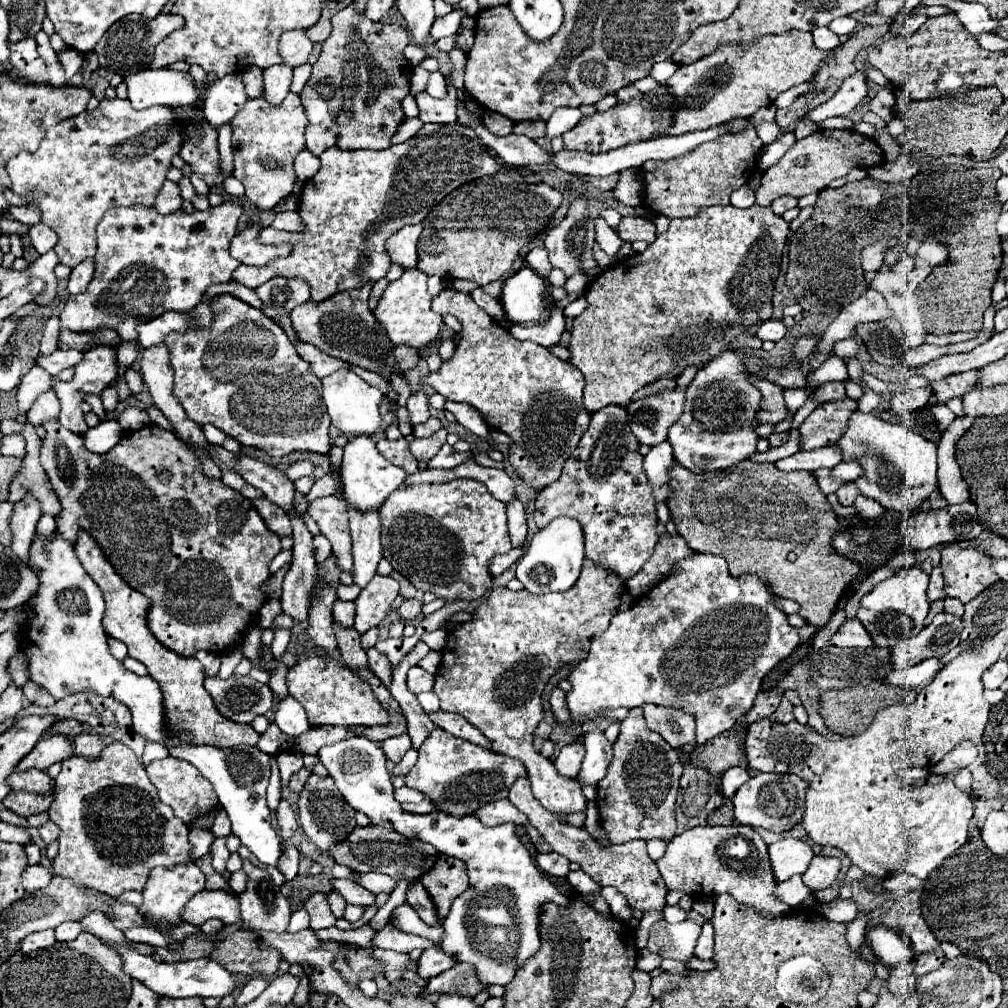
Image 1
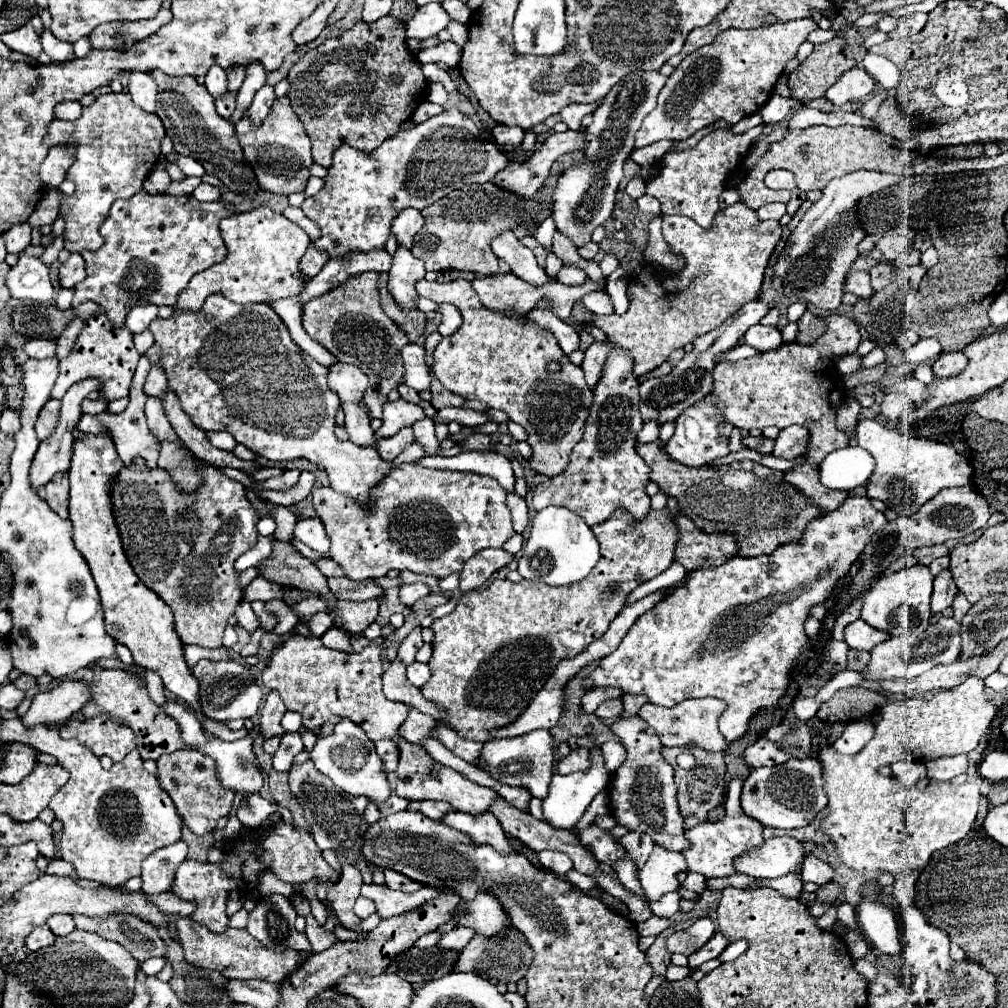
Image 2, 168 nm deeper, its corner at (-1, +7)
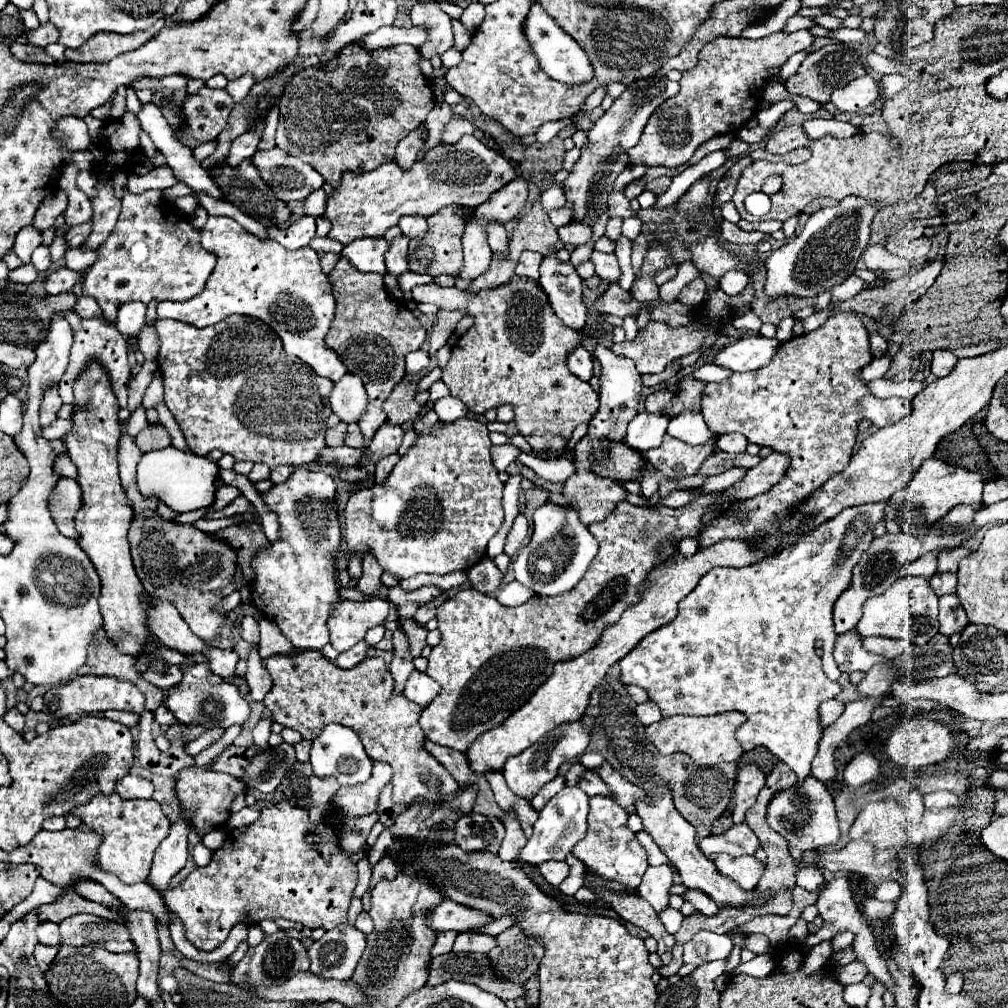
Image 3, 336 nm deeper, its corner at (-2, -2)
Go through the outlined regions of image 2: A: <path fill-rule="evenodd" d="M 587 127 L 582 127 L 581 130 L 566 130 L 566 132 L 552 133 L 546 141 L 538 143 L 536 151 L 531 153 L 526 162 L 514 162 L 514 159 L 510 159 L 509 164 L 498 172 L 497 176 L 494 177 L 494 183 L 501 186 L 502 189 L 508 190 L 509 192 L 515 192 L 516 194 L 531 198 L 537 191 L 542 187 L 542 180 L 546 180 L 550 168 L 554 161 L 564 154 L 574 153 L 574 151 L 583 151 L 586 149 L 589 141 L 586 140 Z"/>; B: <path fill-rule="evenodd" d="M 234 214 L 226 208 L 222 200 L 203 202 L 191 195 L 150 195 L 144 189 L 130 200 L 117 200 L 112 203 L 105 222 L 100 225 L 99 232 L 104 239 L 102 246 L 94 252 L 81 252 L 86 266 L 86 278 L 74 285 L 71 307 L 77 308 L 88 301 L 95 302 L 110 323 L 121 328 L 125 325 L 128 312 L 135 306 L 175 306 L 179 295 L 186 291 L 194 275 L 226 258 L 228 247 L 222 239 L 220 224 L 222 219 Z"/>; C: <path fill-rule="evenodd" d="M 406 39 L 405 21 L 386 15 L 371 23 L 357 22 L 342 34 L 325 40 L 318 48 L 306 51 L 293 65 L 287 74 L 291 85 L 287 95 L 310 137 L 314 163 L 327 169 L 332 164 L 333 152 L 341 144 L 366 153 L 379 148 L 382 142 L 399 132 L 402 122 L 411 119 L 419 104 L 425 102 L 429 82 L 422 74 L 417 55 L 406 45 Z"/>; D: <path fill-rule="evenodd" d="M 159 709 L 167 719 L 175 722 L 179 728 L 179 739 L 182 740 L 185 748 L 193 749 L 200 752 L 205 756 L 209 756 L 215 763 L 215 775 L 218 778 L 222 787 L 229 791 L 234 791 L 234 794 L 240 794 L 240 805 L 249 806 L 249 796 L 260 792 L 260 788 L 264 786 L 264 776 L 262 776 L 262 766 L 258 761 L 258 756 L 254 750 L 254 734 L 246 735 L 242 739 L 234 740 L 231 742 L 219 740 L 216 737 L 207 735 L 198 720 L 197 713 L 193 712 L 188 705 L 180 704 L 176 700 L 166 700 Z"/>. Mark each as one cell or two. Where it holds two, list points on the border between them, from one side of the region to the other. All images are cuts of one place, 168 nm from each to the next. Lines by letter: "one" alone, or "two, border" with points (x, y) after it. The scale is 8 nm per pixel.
A: one
B: one
C: one
D: one

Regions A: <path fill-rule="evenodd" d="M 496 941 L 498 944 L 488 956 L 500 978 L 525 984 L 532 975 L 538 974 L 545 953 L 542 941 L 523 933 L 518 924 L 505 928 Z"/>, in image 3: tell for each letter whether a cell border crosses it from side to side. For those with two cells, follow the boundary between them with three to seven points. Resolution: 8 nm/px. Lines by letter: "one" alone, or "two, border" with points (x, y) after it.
A: one

